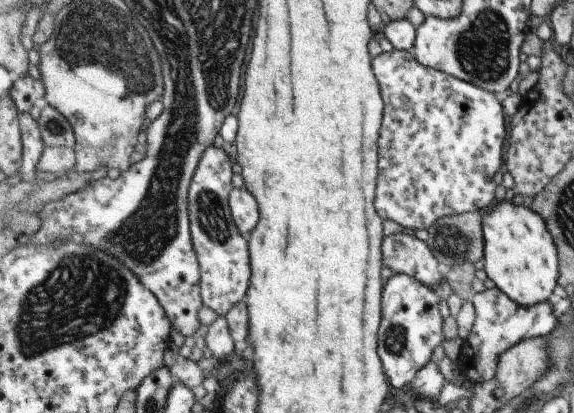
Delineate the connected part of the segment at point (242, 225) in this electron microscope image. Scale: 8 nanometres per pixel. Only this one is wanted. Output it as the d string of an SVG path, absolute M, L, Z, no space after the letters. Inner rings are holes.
M246 186L234 188L229 200L239 232L249 238L249 232L259 222L259 204L257 204L257 200L253 198L253 194L247 190Z

